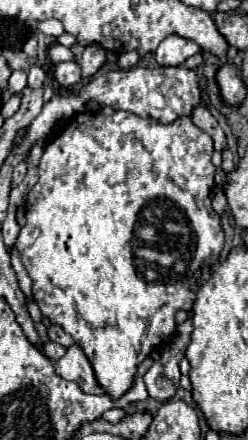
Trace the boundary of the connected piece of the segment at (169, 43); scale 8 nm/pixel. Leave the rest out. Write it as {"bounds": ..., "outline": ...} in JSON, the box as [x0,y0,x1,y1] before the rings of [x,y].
{"bounds":[154,34,200,66],"outline":[[[170,34],[166,36],[160,46],[156,48],[154,52],[154,60],[156,64],[160,66],[180,66],[184,64],[190,56],[198,54],[200,52],[200,46],[196,46],[196,42],[192,40],[186,40],[182,36],[176,36],[176,34]]]}

